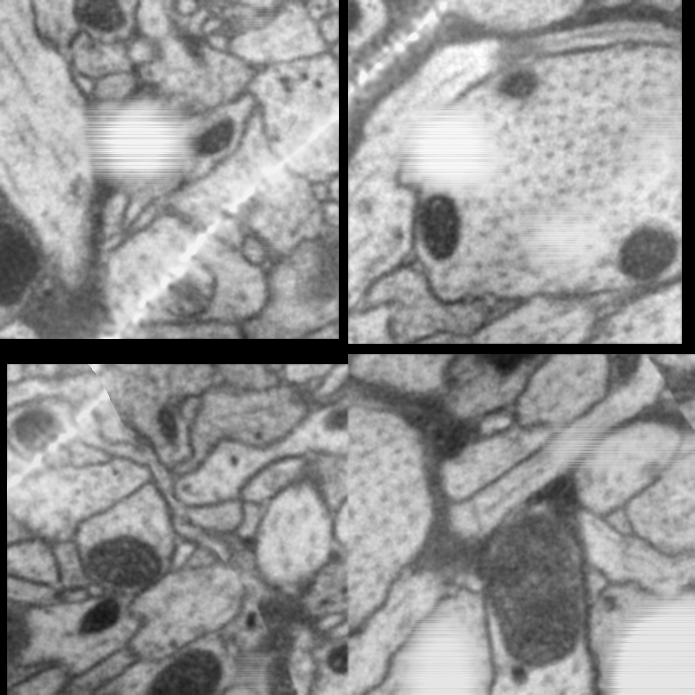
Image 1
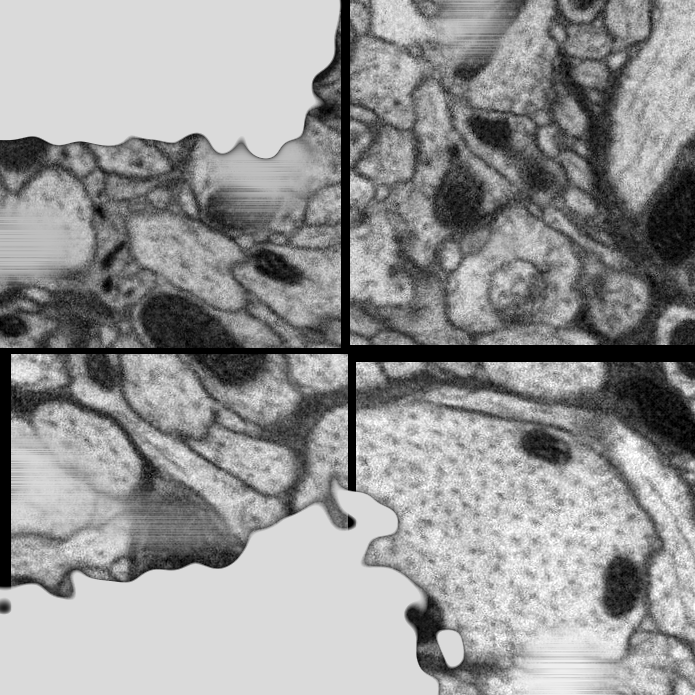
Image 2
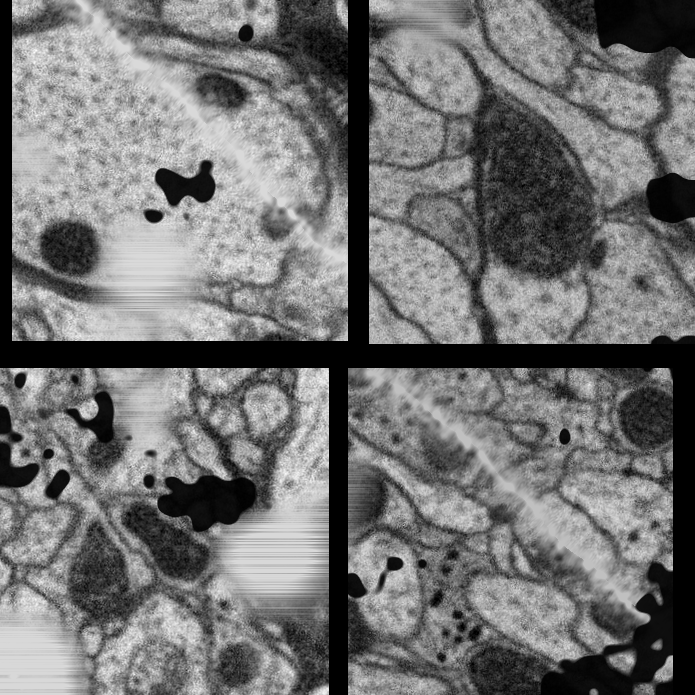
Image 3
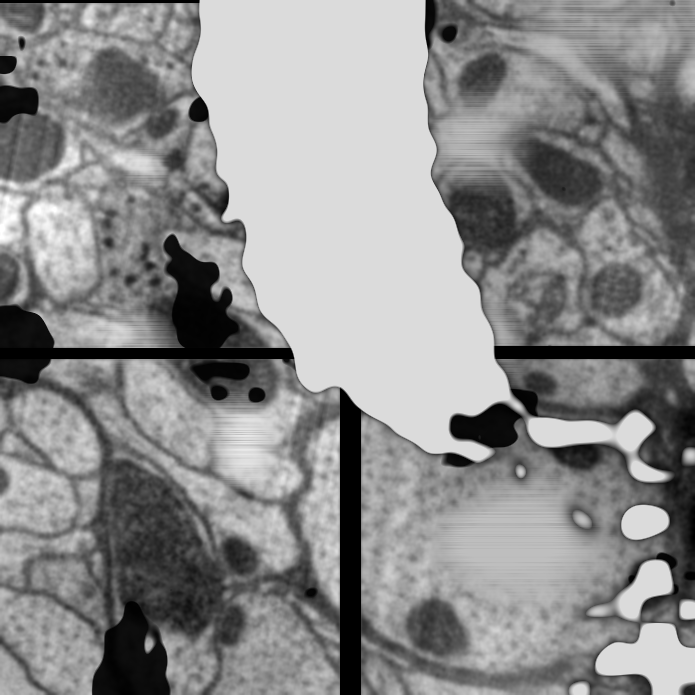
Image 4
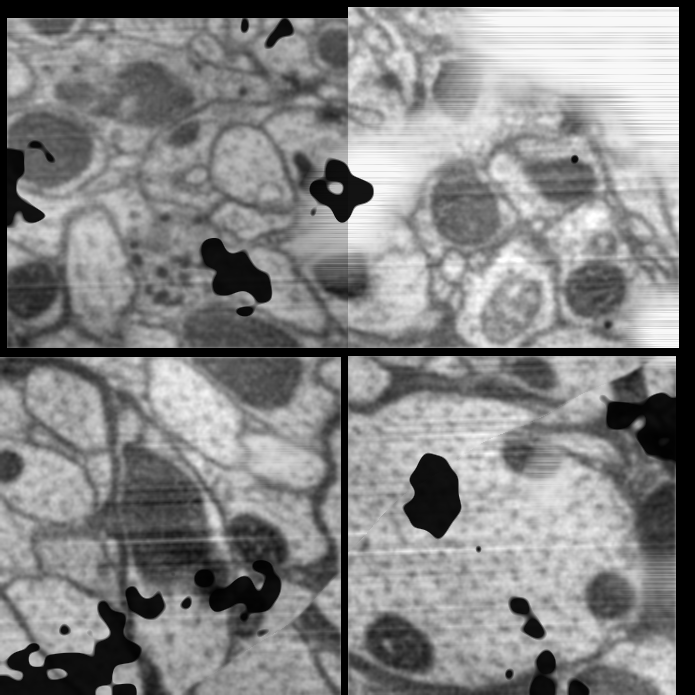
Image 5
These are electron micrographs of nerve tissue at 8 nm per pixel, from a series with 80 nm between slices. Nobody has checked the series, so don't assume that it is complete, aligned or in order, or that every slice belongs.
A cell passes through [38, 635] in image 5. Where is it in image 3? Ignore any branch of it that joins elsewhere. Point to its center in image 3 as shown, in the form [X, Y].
[425, 282]

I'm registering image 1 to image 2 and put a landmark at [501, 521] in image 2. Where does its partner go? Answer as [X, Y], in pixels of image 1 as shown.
[551, 161]

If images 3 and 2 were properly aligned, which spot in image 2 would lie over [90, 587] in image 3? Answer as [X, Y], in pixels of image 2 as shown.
[451, 209]

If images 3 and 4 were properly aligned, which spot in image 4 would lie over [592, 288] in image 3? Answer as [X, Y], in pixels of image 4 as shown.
[223, 658]

